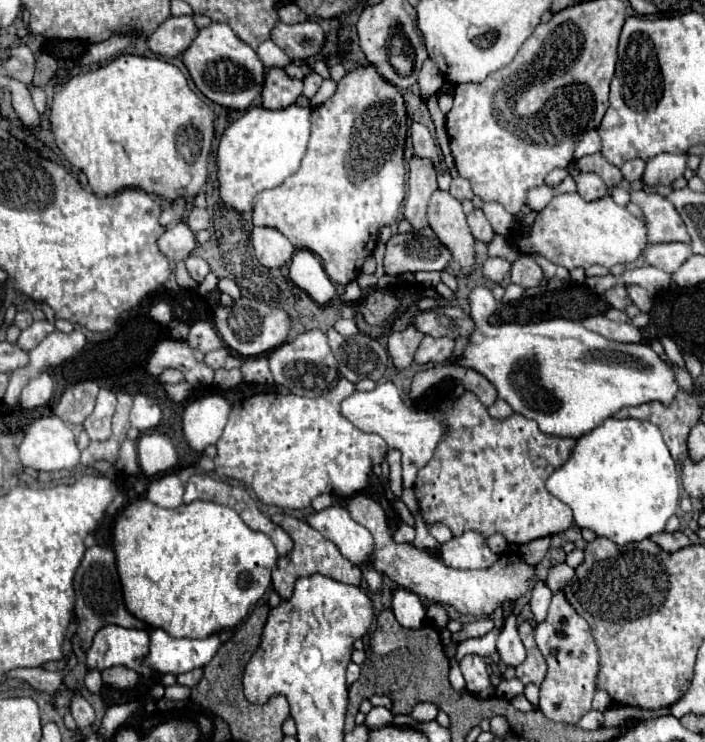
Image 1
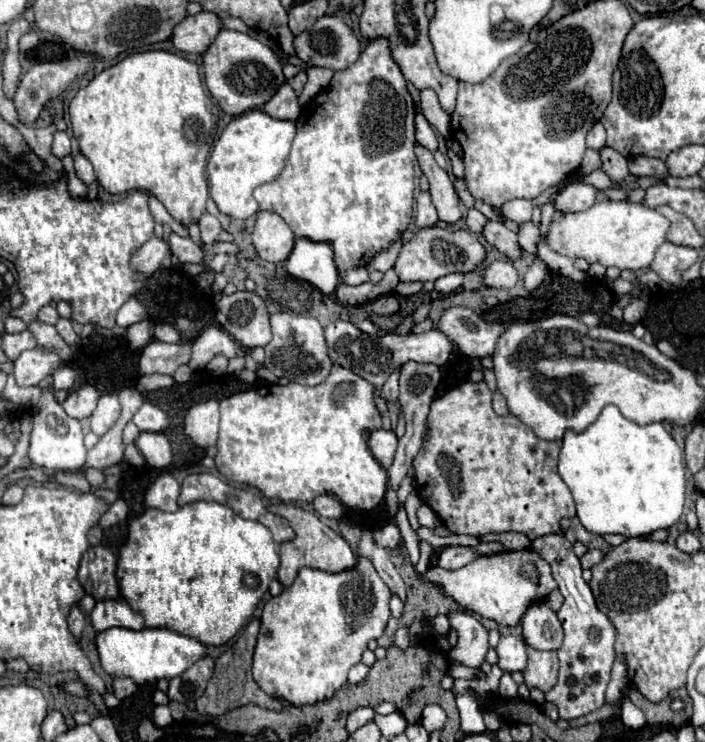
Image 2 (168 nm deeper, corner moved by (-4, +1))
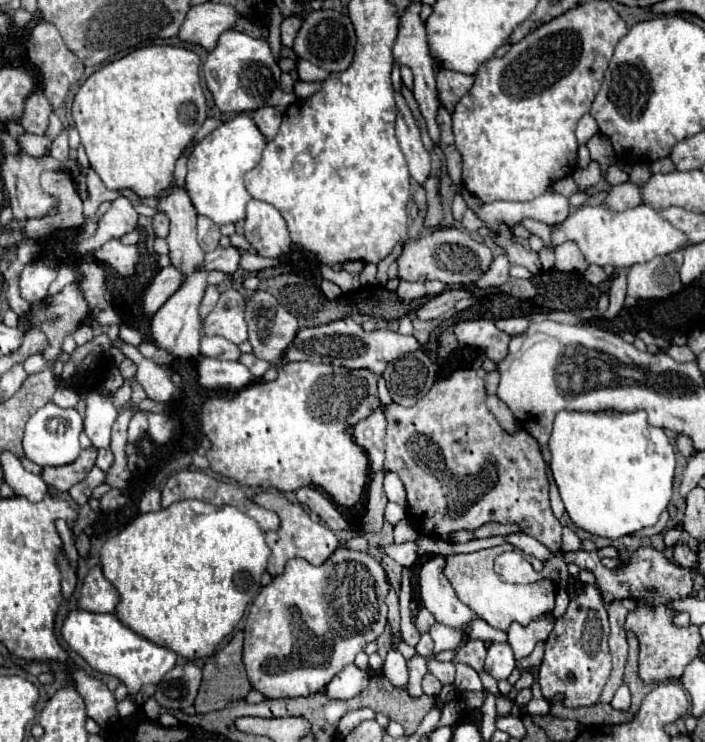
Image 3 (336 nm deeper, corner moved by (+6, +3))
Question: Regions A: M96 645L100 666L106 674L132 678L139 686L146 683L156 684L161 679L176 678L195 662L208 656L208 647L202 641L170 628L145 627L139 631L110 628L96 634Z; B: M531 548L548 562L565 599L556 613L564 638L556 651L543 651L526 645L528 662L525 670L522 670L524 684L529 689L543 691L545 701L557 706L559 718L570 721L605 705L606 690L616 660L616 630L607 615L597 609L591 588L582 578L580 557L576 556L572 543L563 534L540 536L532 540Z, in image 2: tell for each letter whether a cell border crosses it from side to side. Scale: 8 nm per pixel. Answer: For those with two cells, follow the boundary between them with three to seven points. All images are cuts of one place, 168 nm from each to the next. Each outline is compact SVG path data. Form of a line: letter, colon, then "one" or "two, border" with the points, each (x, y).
A: one
B: two, border (556, 651), (559, 662), (557, 678), (555, 683), (544, 693)

